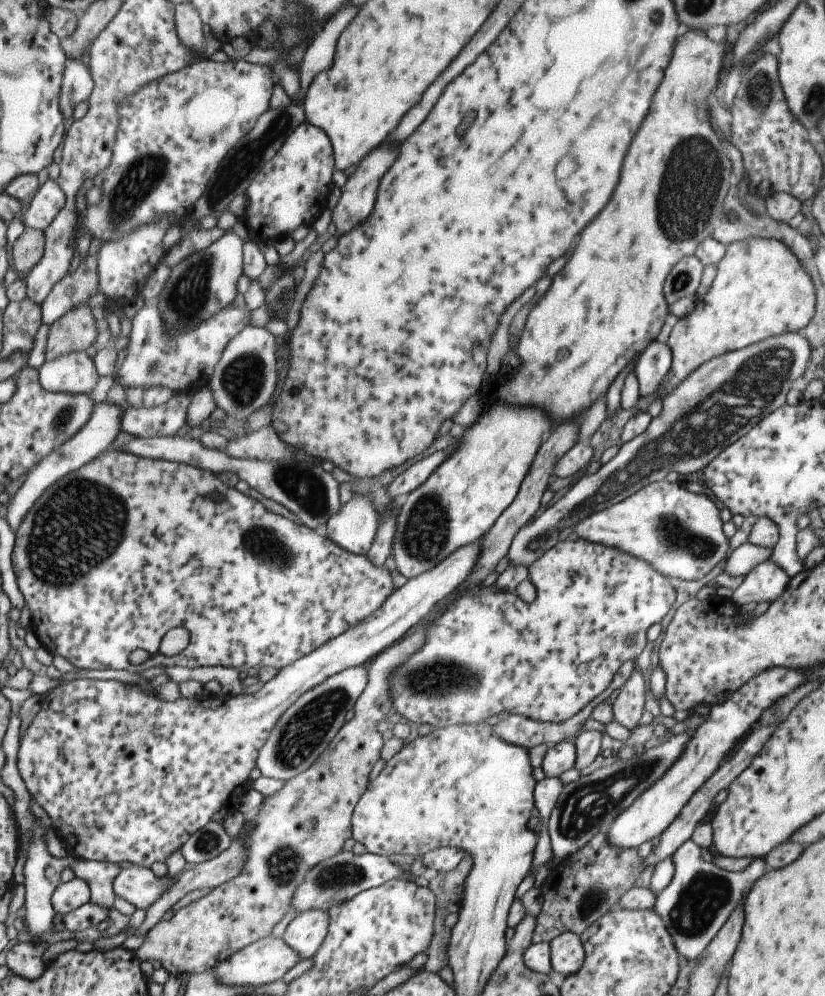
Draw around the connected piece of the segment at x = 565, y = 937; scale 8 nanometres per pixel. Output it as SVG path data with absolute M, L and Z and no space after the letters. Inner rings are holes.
M566 931L551 940L549 945L554 972L566 978L576 974L582 968L585 950L577 934Z

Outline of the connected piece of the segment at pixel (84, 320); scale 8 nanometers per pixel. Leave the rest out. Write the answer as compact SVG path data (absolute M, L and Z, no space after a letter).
M89 305L74 307L55 320L47 336L46 359L78 351L91 352L98 334L96 321Z

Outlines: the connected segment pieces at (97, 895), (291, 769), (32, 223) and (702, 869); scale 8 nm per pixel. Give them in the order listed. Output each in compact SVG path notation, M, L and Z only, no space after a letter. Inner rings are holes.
M80 858L70 868L74 870L76 877L83 878L91 888L90 903L109 909L113 906L116 895L113 889L113 882L122 870L118 863L89 861Z
M350 667L330 676L305 692L288 707L272 728L266 744L260 749L256 767L262 776L290 780L306 772L322 754L346 722L346 712L353 708L368 680L368 667Z
M48 179L34 194L28 209L22 212L23 224L26 227L44 231L58 216L66 199L57 181Z
M688 839L681 844L674 852L675 871L670 884L655 898L654 910L662 917L666 928L671 932L676 950L679 952L680 959L696 960L705 952L705 948L716 936L716 933L727 921L730 913L746 898L751 886L764 874L764 862L762 858L750 863L743 871L727 871L721 869L714 860L706 862L702 859L701 848Z

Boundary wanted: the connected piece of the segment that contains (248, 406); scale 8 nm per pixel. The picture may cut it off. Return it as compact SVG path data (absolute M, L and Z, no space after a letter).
M249 324L228 342L208 384L216 406L224 410L226 418L232 416L247 421L251 414L268 404L276 388L276 358L275 336L265 327Z

